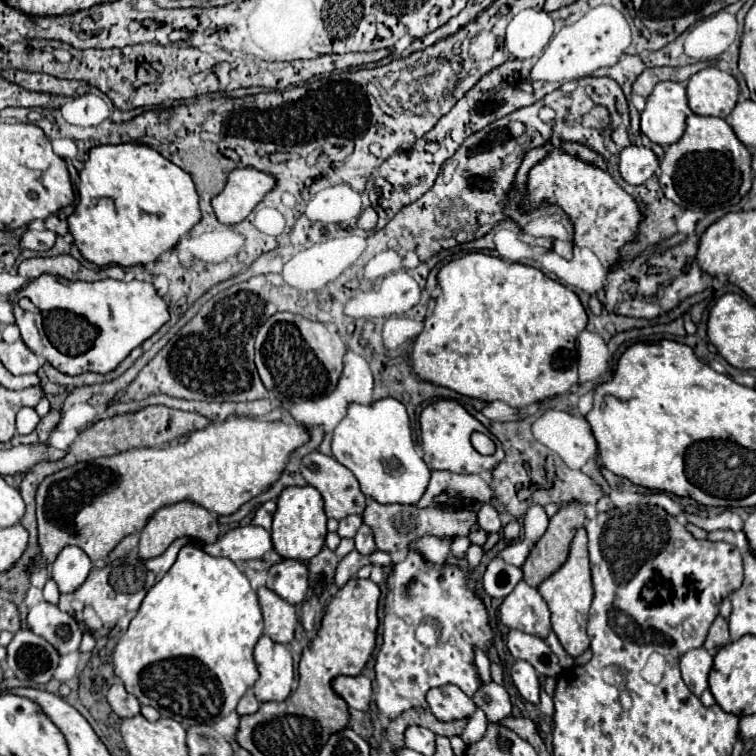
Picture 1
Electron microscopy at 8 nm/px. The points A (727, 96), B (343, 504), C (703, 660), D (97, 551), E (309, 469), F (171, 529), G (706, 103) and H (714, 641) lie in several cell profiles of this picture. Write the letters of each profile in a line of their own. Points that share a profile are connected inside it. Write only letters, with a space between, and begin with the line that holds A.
A G
B E
C
D
F
H

